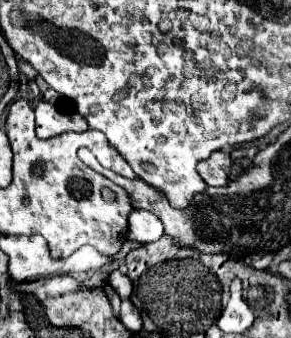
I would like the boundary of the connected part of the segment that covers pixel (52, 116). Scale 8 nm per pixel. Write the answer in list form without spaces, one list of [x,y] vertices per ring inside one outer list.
[[[41,101],[35,107],[37,117],[37,137],[49,139],[63,131],[87,131],[89,125],[79,113],[61,113],[55,105]]]

